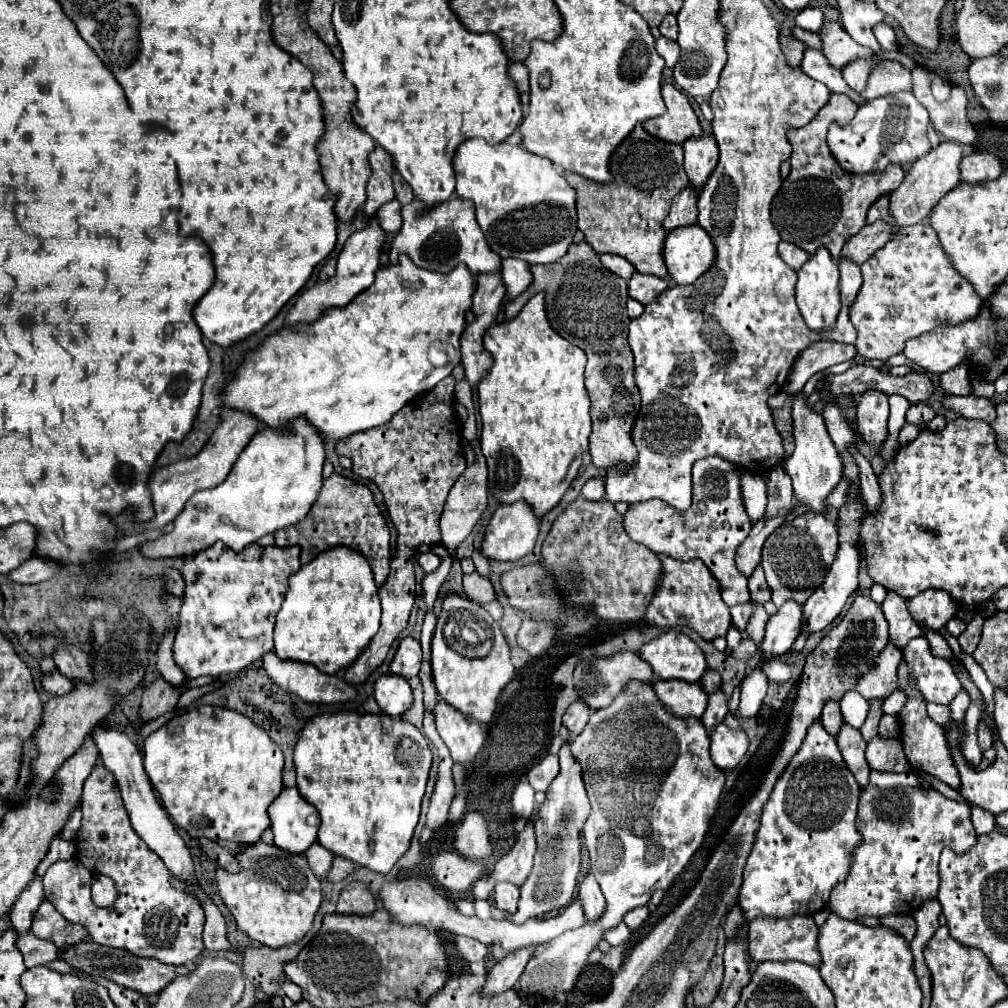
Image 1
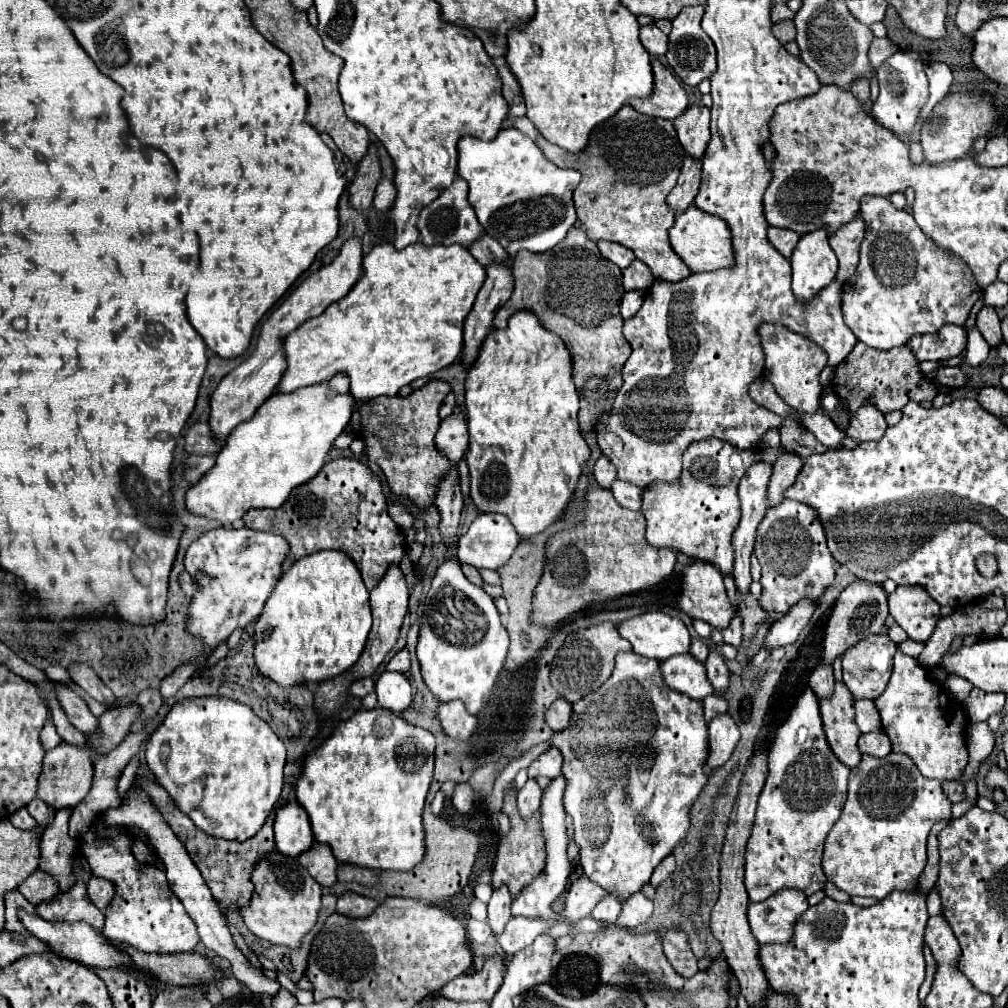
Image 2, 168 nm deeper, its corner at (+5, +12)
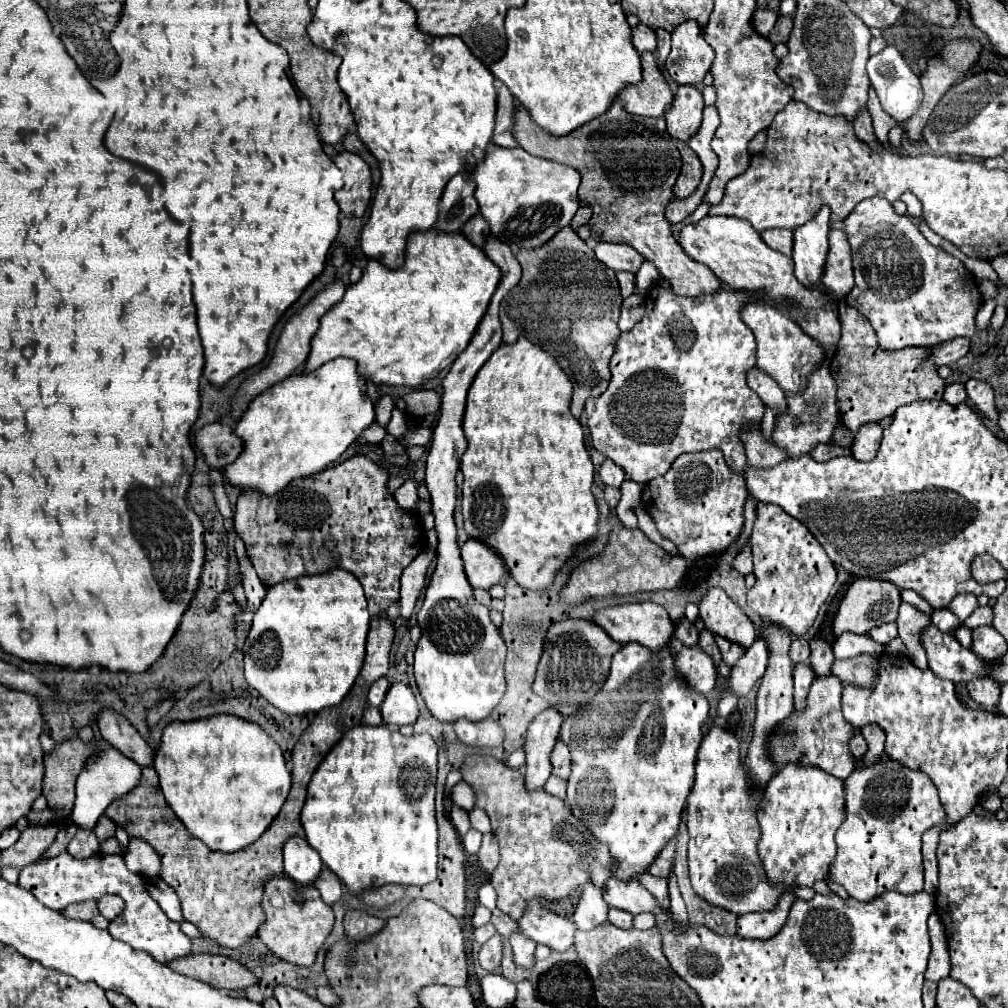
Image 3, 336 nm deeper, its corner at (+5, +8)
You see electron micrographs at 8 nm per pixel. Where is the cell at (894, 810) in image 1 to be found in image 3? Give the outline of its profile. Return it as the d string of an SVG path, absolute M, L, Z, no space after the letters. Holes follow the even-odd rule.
M878 760L872 766L854 768L844 782L844 798L846 820L836 832L838 852L828 868L828 878L844 886L852 898L864 902L888 890L900 894L922 892L922 834L946 820L932 780L896 760Z

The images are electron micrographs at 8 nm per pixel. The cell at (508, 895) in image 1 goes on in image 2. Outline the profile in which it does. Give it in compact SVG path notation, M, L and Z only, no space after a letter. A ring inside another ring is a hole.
M506 886L494 890L494 894L488 902L488 924L492 928L492 934L500 934L504 930L506 922L512 918L510 904L512 904L512 898L510 898L510 892Z

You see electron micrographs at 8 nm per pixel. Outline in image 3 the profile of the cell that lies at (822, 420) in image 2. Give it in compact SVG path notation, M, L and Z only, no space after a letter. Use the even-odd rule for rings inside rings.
M758 368L748 370L748 386L760 396L760 400L774 412L774 416L784 416L788 412L788 404L786 404L786 396L780 390L780 386L766 376L764 372L760 372Z

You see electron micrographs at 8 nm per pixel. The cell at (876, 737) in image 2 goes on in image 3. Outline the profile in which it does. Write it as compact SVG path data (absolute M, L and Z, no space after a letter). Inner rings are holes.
M856 732L856 736L850 740L850 752L854 754L854 758L856 760L860 760L860 756L864 756L866 752L868 752L868 744L866 744L866 740Z

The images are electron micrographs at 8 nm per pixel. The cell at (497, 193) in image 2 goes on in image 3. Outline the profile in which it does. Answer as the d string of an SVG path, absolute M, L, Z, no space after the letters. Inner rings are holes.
M490 144L484 160L466 170L476 184L476 200L480 214L490 224L492 236L508 244L514 252L544 246L558 230L568 226L576 216L580 174L564 164L530 156L524 148L500 148Z

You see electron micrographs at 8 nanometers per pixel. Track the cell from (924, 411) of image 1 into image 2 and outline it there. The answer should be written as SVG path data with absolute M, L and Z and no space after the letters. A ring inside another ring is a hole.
M856 344L854 350L836 366L832 388L842 402L846 402L848 412L854 414L864 402L874 404L882 414L892 410L902 410L910 400L914 402L932 402L940 392L932 380L924 380L924 374L918 368L918 360L908 346L892 350L876 350L866 344Z

